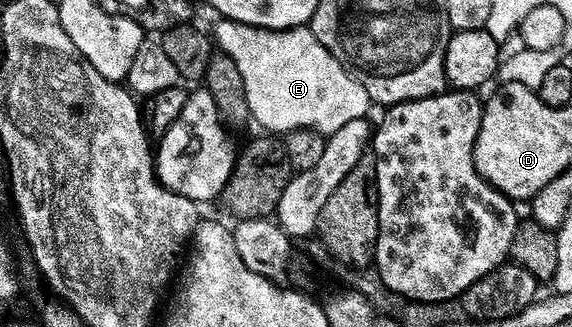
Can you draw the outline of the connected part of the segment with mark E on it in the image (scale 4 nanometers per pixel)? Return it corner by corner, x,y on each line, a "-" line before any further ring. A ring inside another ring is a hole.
225,18
217,22
219,24
212,31
213,39
221,55
236,62
240,78
244,78
253,123
267,128
267,133
289,134
306,128
329,138
348,122
371,115
372,101
368,90
350,77
348,70
344,70
324,46
320,46
309,27
273,32

